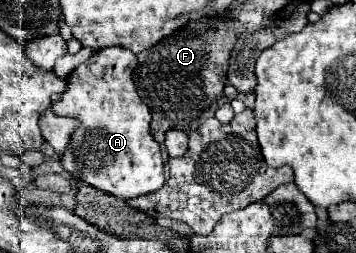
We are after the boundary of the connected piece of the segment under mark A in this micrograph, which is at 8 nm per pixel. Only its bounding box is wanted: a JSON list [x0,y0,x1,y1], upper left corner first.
[52,48,164,200]

